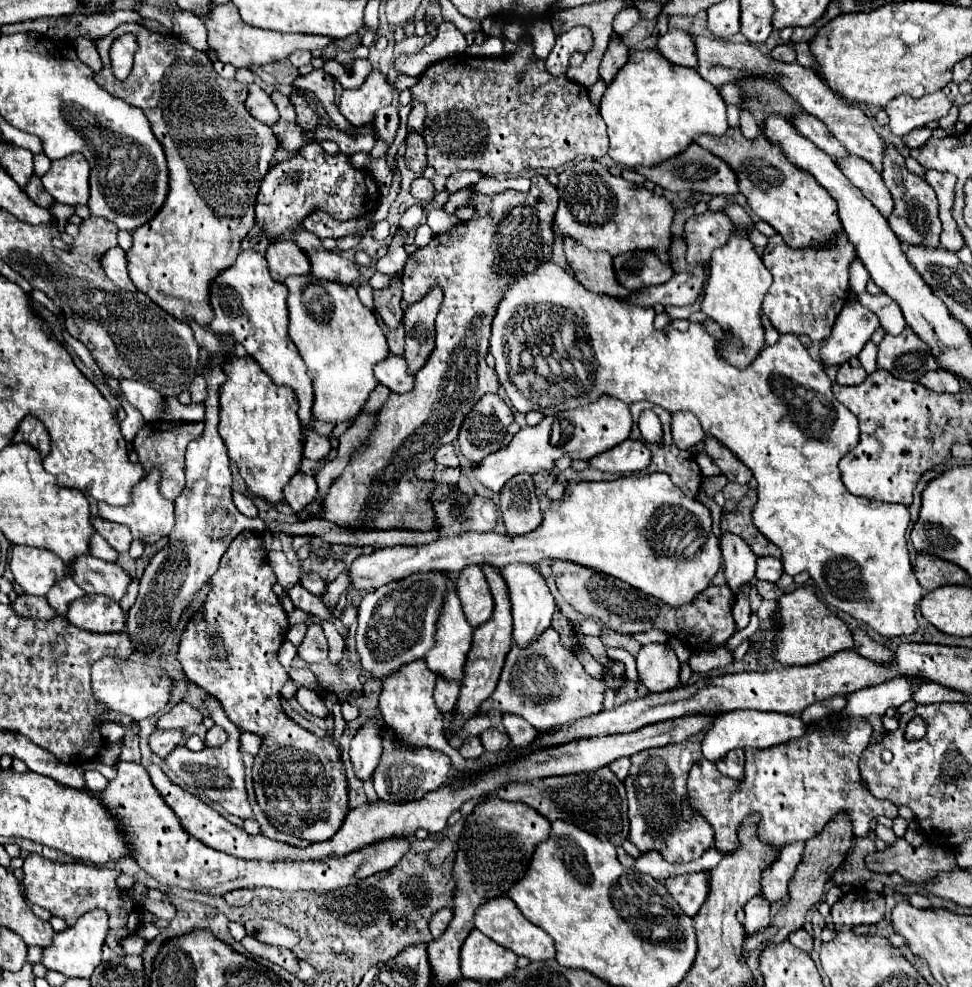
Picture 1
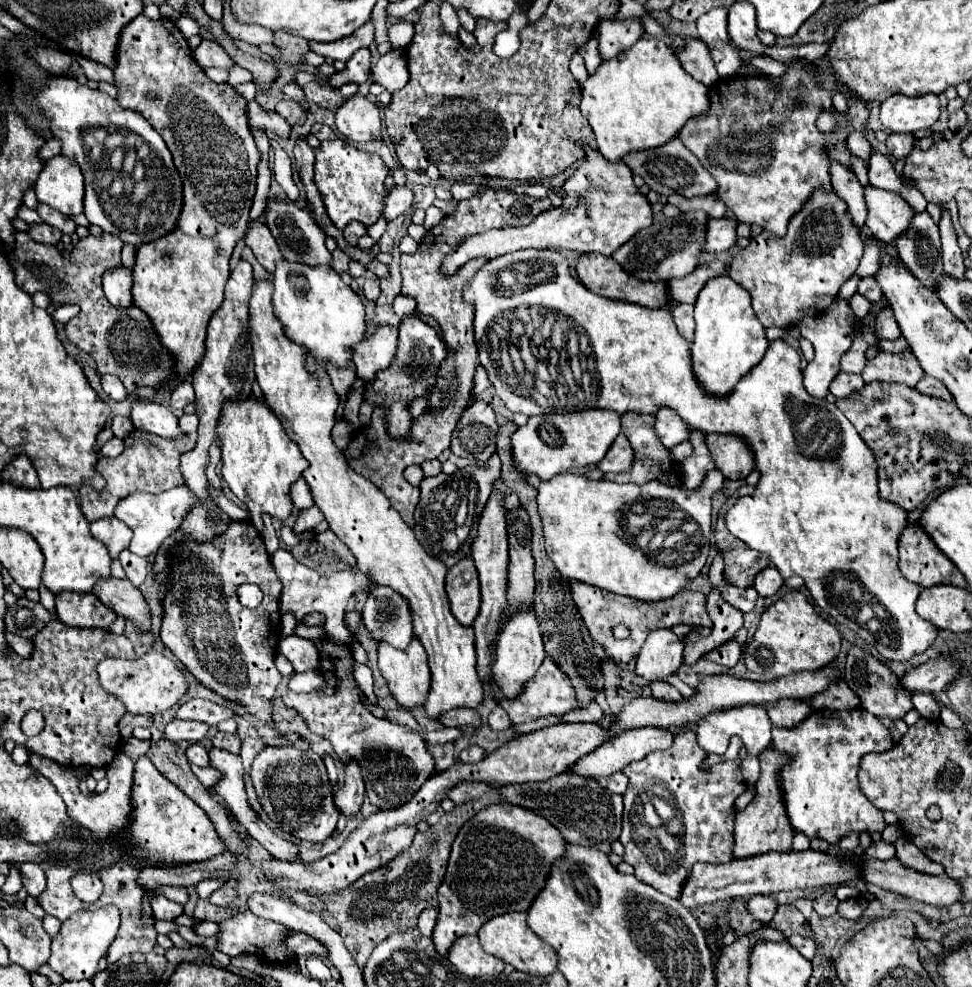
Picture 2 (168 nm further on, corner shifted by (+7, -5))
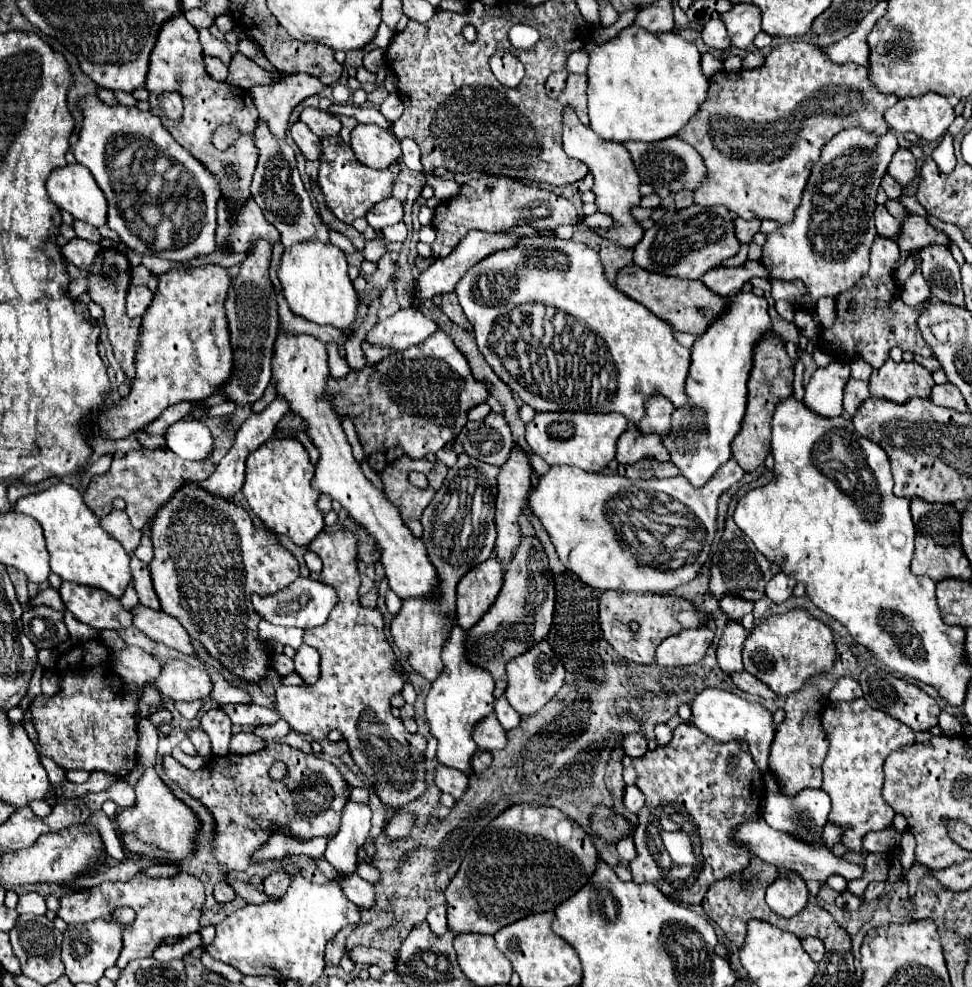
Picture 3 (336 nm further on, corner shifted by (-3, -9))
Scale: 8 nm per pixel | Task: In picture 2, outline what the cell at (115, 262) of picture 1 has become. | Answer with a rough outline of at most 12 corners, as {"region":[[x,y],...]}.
{"region":[[131,269],[103,275],[105,297],[115,307],[133,303]]}

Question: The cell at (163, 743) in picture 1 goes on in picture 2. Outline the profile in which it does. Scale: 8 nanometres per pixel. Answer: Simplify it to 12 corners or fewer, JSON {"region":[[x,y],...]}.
{"region":[[173,719],[165,737],[173,743],[199,743],[209,725]]}

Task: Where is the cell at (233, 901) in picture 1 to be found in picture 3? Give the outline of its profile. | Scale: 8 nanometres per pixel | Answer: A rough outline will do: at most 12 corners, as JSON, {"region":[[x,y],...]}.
{"region":[[227,881],[215,885],[215,901],[227,903],[237,895]]}

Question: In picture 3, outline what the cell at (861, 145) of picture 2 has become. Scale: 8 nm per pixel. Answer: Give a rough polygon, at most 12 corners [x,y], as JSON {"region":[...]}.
{"region":[[891,175],[883,177],[881,187],[889,199],[901,193],[899,183]]}

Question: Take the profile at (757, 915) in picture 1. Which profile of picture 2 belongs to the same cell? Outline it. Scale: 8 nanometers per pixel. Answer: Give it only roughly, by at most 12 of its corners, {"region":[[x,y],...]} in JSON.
{"region":[[755,895],[747,909],[755,919],[769,923],[779,903],[773,895]]}

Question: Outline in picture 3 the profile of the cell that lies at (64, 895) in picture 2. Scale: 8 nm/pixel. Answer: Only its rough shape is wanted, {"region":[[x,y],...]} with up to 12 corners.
{"region":[[189,873],[105,881],[63,895],[57,917],[85,923],[127,905],[117,967],[167,937],[199,931],[203,883]]}

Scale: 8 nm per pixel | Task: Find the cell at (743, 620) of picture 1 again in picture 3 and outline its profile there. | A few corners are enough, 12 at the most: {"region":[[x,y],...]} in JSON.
{"region":[[731,673],[739,689],[765,699],[775,693],[751,673]]}

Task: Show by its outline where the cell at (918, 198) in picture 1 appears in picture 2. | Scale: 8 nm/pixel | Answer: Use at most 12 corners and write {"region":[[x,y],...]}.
{"region":[[915,213],[895,239],[901,261],[925,287],[943,277],[939,227]]}

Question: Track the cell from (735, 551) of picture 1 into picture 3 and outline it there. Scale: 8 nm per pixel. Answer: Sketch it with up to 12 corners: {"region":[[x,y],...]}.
{"region":[[727,619],[717,645],[723,671],[743,671],[747,633],[739,621]]}

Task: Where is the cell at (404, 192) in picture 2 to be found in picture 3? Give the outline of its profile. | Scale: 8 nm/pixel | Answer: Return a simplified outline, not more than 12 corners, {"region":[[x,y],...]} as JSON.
{"region":[[395,197],[377,203],[367,221],[383,229],[403,221],[403,203]]}

